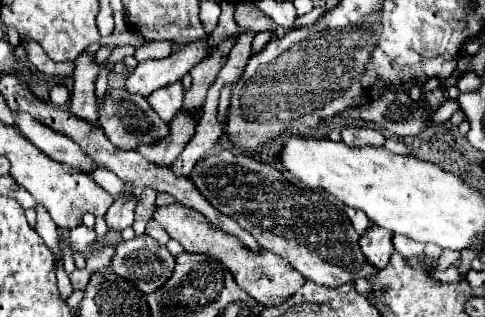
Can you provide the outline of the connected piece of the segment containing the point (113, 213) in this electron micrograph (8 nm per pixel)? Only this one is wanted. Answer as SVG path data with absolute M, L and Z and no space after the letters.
M125 192L125 194L121 194L121 196L111 204L111 208L109 208L107 214L105 214L107 228L119 232L119 230L131 226L131 224L133 224L135 202L137 202L137 196L135 196L133 192Z

